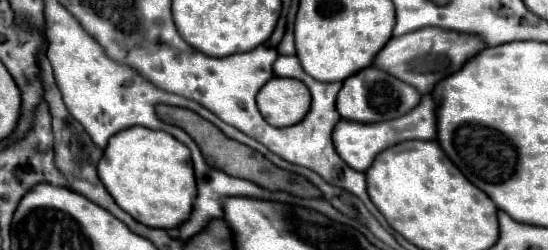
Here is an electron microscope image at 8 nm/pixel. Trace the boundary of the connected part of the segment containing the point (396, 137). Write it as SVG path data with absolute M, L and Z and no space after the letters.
M430 94L422 96L420 104L404 114L404 118L394 118L392 122L372 122L372 124L362 124L362 122L352 122L352 120L340 120L334 126L332 140L334 148L340 154L340 158L356 168L358 172L366 172L366 168L372 164L374 156L380 150L386 150L392 144L404 142L404 140L434 140L436 138L436 104Z

